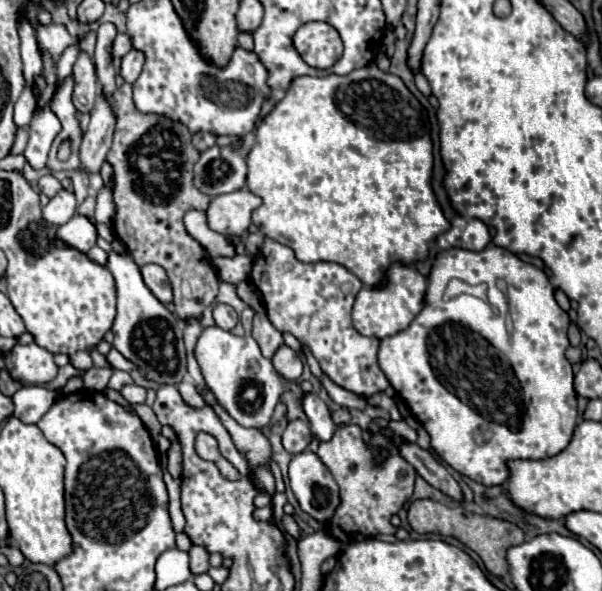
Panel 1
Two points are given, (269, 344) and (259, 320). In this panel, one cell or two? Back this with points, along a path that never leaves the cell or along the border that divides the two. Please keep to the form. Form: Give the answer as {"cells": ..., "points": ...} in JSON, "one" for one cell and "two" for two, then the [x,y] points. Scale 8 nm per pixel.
{"cells":"one","points":[[267,346]]}

